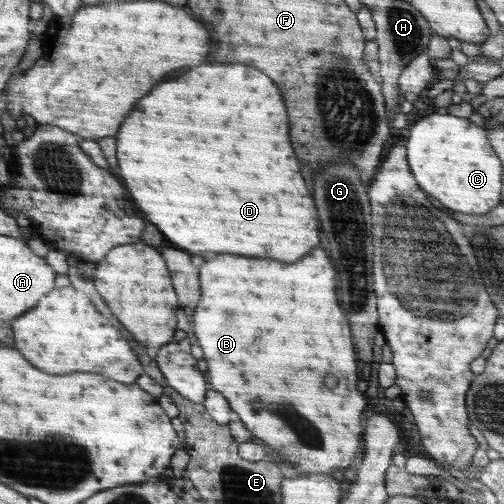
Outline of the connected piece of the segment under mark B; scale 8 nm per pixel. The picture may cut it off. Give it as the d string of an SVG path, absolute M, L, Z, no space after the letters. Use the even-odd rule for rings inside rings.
M314 248L308 256L300 258L294 264L282 264L280 260L272 260L272 258L244 258L244 256L232 256L232 254L220 254L218 258L206 262L202 266L202 288L204 288L204 296L198 304L198 310L194 314L194 322L192 328L196 332L197 342L200 344L205 353L204 359L209 365L207 372L209 382L212 384L212 390L218 390L226 395L230 401L232 408L239 414L240 420L246 425L256 441L264 441L268 446L272 447L280 460L292 463L292 466L299 474L308 474L316 472L324 472L330 474L336 468L346 468L354 462L354 458L360 454L362 450L362 430L360 430L360 414L366 406L362 394L356 390L356 382L358 382L358 364L356 364L356 354L352 348L352 340L350 340L350 328L348 328L348 320L342 312L342 308L338 306L336 300L336 280L334 280L334 268L330 264L330 258L324 254L322 248ZM332 376L336 378L336 388L328 388L324 384L324 378Z

